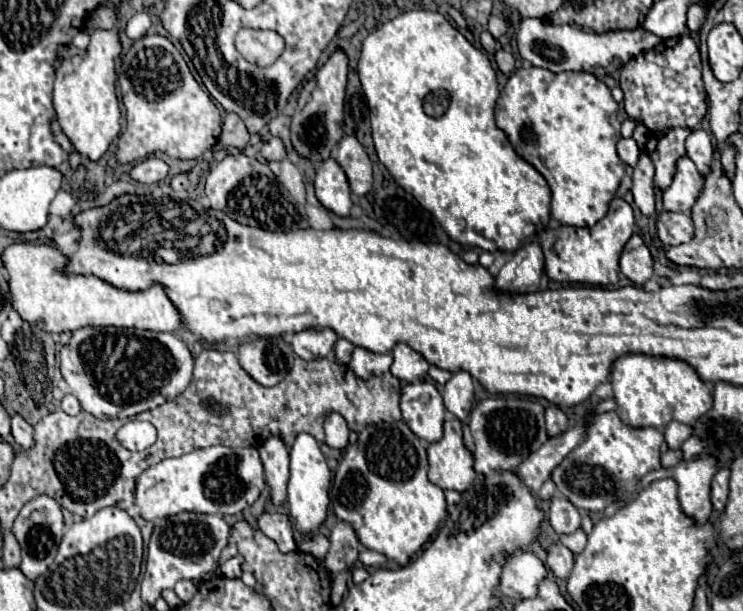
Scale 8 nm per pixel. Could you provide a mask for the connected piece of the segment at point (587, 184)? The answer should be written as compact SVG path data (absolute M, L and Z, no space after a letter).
M522 67L508 77L508 83L496 101L494 115L496 127L506 133L514 151L538 173L542 173L542 177L550 185L550 213L556 221L574 227L590 227L608 213L608 205L616 197L616 191L626 173L626 165L616 153L616 143L622 139L618 103L614 101L606 83L602 83L596 75L584 71L552 73L542 67Z

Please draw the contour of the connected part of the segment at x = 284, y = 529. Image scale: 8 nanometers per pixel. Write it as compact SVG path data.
M260 513L256 519L254 519L260 527L262 533L266 533L270 539L276 541L278 549L282 553L288 553L288 551L294 551L294 531L286 519L286 515L280 515L280 513Z

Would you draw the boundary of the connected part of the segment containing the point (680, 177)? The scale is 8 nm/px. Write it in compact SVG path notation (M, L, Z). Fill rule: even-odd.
M682 157L676 163L676 175L672 185L664 191L664 211L690 213L694 203L700 199L704 179L696 171L694 163L688 157Z

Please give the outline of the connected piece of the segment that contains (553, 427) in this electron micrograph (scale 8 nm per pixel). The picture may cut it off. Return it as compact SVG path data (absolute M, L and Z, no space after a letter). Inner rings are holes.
M550 405L546 409L546 431L548 431L548 435L550 437L556 437L556 435L564 433L566 431L566 425L568 425L568 419L562 413L562 409L556 407L556 405Z

